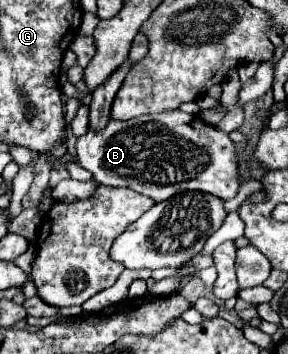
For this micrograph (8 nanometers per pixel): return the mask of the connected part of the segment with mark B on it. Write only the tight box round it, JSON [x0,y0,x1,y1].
[76,109,244,201]

